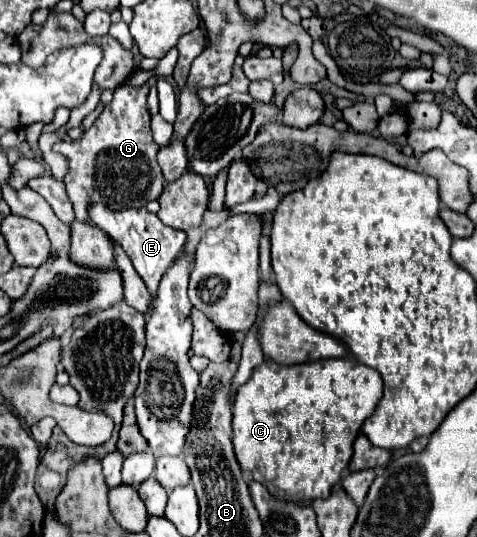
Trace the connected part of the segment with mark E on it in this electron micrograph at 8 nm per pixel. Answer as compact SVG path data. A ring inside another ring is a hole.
M93 204L91 206L91 220L103 232L107 232L111 236L111 240L115 240L117 244L121 244L121 248L127 252L127 256L131 258L137 274L143 278L143 282L147 284L147 288L151 292L149 312L153 312L155 290L159 286L159 280L165 276L167 268L171 264L175 264L175 260L185 252L185 240L187 240L185 232L165 226L157 218L157 214L149 212L147 208L129 208L129 210L123 210L123 212L107 212L105 206Z

